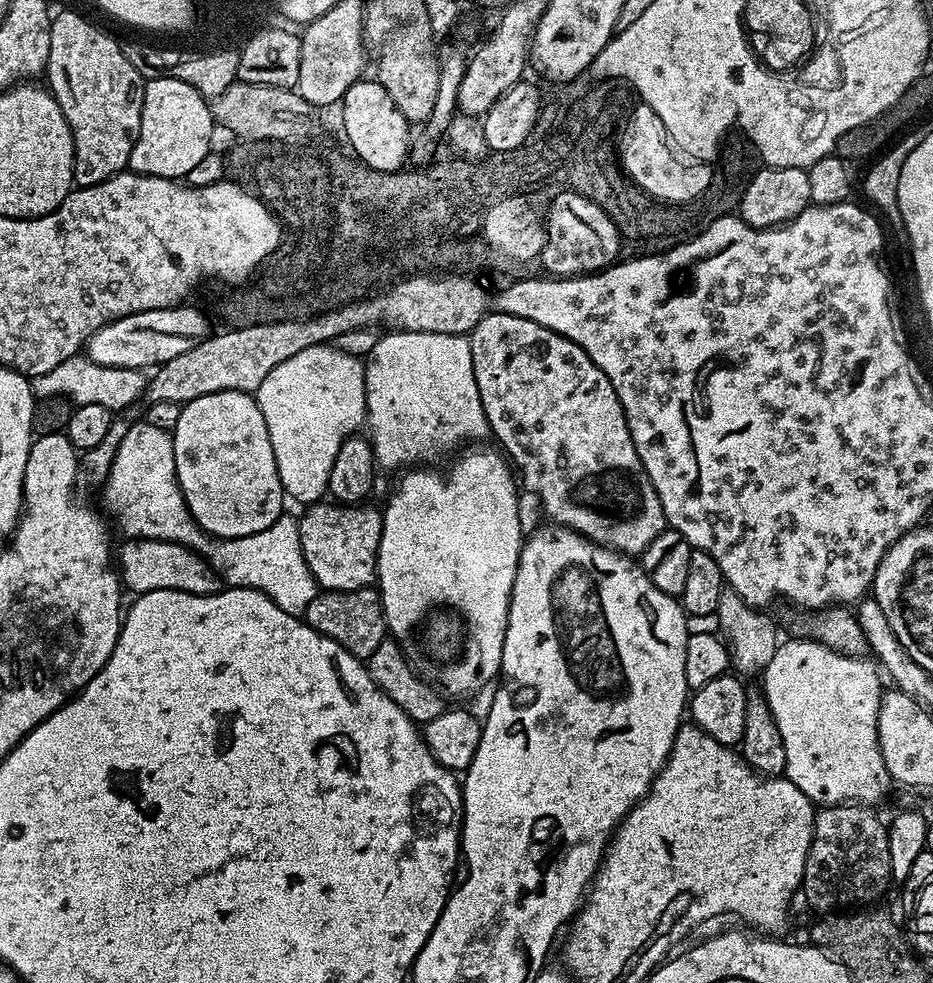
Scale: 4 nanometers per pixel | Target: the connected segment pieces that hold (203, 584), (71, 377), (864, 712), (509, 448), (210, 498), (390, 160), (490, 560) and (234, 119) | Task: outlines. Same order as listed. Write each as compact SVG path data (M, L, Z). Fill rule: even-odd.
M130 538L123 541L124 544L118 552L118 571L121 576L121 583L128 591L132 590L133 595L140 595L154 589L182 590L183 593L194 594L195 596L209 596L211 593L221 591L222 581L216 572L213 571L203 556L198 555L191 548L186 548L178 543L167 543L165 540L140 540Z
M77 354L56 366L54 370L33 377L30 383L37 399L62 396L78 406L98 405L108 411L118 412L145 395L147 381L147 375L141 369L98 366L87 355Z
M791 638L792 640L780 642L777 646L776 653L770 662L762 671L762 677L764 677L764 685L762 685L762 691L764 693L764 701L770 706L770 714L774 714L774 722L778 722L778 734L782 734L782 746L786 746L786 766L784 767L784 776L787 779L794 782L794 786L798 786L798 790L802 790L802 794L806 794L806 798L810 798L813 805L816 806L829 806L829 805L844 805L844 804L856 804L865 806L876 806L879 800L884 800L888 796L888 787L893 787L894 781L892 775L886 770L886 762L882 762L882 750L880 749L880 743L878 742L878 710L880 709L880 698L882 695L882 687L880 688L880 676L882 680L882 672L878 667L877 661L872 658L865 658L864 656L847 656L841 652L835 652L830 650L824 644L817 643L816 640L810 640L807 638Z
M495 310L489 311L488 315L482 317L478 326L474 326L470 333L470 343L472 346L472 361L474 362L474 382L478 382L478 394L482 398L482 410L486 414L491 435L496 435L496 440L501 444L503 455L514 465L519 479L540 499L540 504L544 507L547 519L553 524L571 528L572 531L580 533L593 540L595 544L600 544L604 548L611 548L613 552L633 558L639 557L658 538L658 534L666 531L666 521L662 502L658 502L658 494L638 458L638 450L634 450L634 438L630 438L630 426L626 422L626 414L622 410L622 402L618 402L618 394L614 386L610 386L610 378L602 374L598 366L570 338L558 334L554 330L546 330L538 326L538 322L530 322L526 318L514 318L505 312Z
M215 392L203 395L202 398L192 399L190 403L181 407L178 426L175 427L172 441L175 448L176 477L183 491L184 501L187 502L187 508L195 518L196 524L204 532L221 540L249 537L250 534L258 534L259 531L274 526L274 522L278 522L278 518L285 515L286 497L282 478L278 478L278 462L274 462L274 446L270 446L270 430L266 430L266 418L262 418L262 410L256 405L255 395L246 392Z
M376 78L368 79L358 79L349 86L339 105L338 114L347 123L356 153L361 154L370 164L376 165L380 172L401 171L410 154L410 123L379 81Z
M499 451L496 452L468 452L465 456L458 457L453 462L448 476L435 472L432 466L413 467L401 475L405 476L397 482L388 505L382 508L384 521L382 522L382 542L378 546L376 559L376 584L384 611L384 626L387 635L404 651L404 656L412 665L416 675L439 689L445 697L472 696L475 692L482 691L488 683L491 685L500 674L502 642L506 642L510 594L514 590L514 578L518 574L520 551L526 539L526 531L524 532L523 526L520 525L520 500L516 497L518 480L514 475L513 465Z
M235 83L230 85L226 91L222 93L221 96L215 97L211 101L210 104L211 110L212 110L212 118L213 121L218 122L219 127L220 124L222 127L225 128L228 132L233 132L234 135L240 136L236 137L239 138L241 141L247 142L250 140L277 140L279 137L287 137L292 132L294 134L301 134L301 133L307 133L308 130L314 125L314 118L312 118L312 115L314 115L314 109L311 104L307 104L303 98L301 98L299 91L290 89L290 88L279 88L278 86L262 86L261 84L242 84L242 83Z

